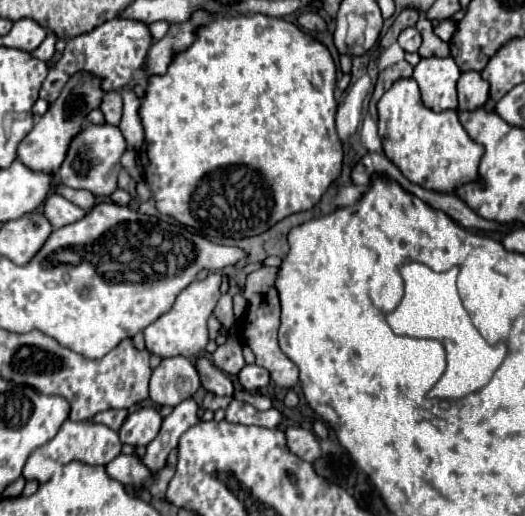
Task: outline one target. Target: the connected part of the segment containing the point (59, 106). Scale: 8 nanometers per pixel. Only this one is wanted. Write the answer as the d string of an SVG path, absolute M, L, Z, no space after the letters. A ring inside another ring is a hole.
M84 70L76 72L64 86L62 94L54 102L50 102L48 112L36 118L32 132L18 146L18 158L36 172L58 172L68 152L68 144L72 142L72 136L80 132L86 120L86 114L100 108L104 94L106 92L102 90L102 80L98 76L92 76L90 72L84 72Z

